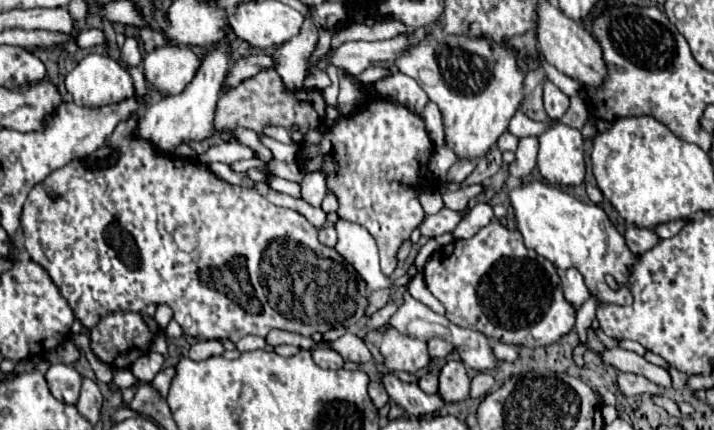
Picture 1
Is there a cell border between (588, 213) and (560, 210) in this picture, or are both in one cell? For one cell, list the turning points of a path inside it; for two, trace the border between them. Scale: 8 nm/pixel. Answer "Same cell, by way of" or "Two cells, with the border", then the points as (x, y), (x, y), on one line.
Same cell, by way of (584, 211)

